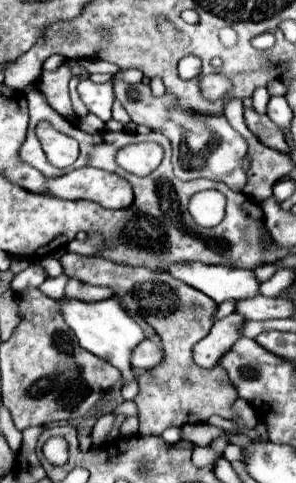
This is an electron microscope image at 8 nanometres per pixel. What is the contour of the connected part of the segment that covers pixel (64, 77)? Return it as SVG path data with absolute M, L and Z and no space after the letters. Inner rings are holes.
M61 64L53 72L43 72L35 84L47 96L47 102L51 104L51 108L67 120L75 120L75 112L69 100L69 80L71 78L73 78L71 68L67 64Z

